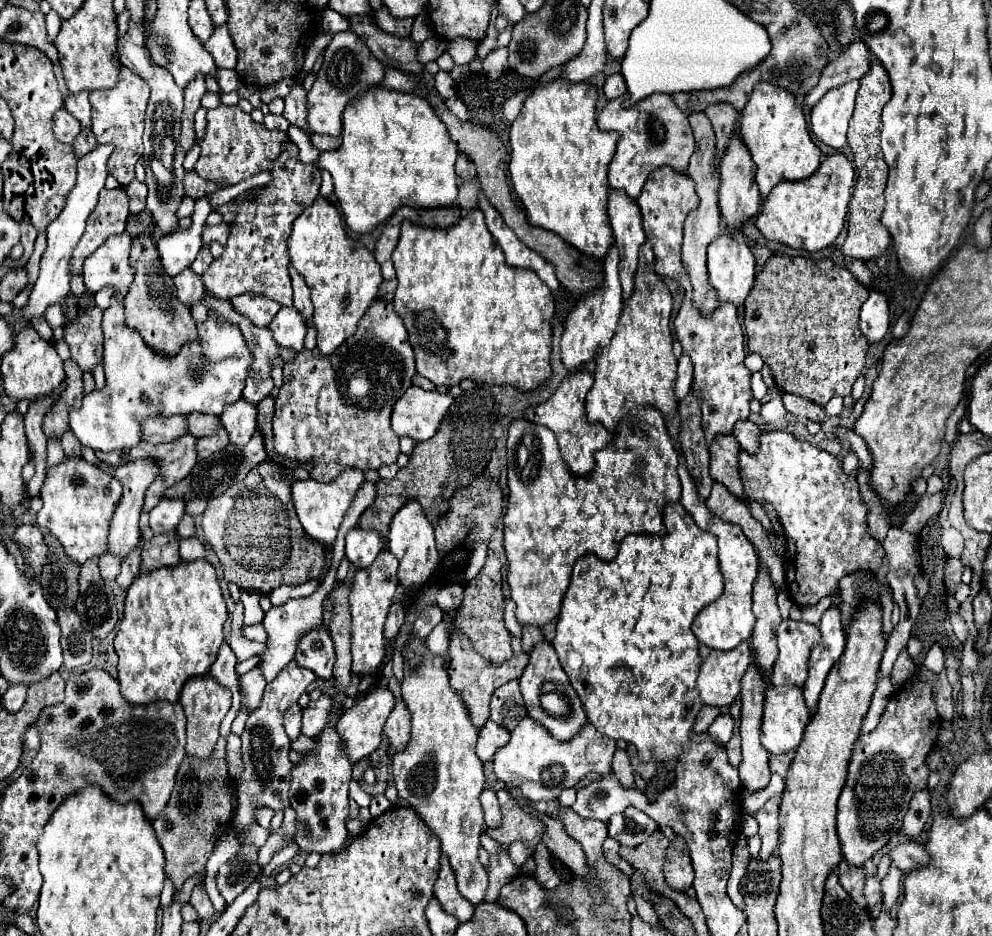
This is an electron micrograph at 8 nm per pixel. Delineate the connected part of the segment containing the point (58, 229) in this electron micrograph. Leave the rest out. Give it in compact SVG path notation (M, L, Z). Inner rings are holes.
M97 145L93 151L89 151L85 157L81 157L77 161L77 185L71 189L71 193L65 199L65 207L59 213L59 217L47 227L47 249L41 257L41 273L39 279L33 287L33 293L27 301L27 307L23 311L25 319L31 321L31 317L41 317L43 311L51 305L51 303L59 303L67 293L69 293L69 271L67 271L67 263L71 259L71 251L75 247L75 243L79 243L83 229L85 229L85 221L89 217L89 213L95 209L97 205L97 195L105 185L105 177L107 177L107 159L111 157L115 147L111 145Z

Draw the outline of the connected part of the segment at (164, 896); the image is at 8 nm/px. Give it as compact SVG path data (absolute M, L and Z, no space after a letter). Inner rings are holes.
M166 877L164 880L164 887L161 893L160 906L157 911L157 919L162 919L163 909L165 909L165 907L167 907L171 903L173 894L174 887L172 881L168 877Z

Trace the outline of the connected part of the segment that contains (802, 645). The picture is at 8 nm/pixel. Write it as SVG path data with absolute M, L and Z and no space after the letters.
M785 619L777 627L777 641L779 641L779 655L773 665L771 683L773 685L797 685L803 687L807 679L807 661L809 651L815 641L819 641L821 633L817 625L805 621Z

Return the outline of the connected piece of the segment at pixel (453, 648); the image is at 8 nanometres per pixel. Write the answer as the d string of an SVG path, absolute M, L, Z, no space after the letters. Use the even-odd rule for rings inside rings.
M453 619L447 621L447 635L449 635L449 655L451 655L451 665L449 665L449 681L451 681L451 687L463 697L467 709L469 709L469 715L471 715L471 721L477 729L483 727L483 723L489 719L489 699L493 695L493 691L497 687L501 687L503 683L511 681L511 679L519 679L523 669L527 667L527 661L529 661L529 655L527 653L519 653L519 655L513 655L511 659L507 659L507 663L487 663L483 659L483 655L479 655L475 651L475 647L471 647L471 641L465 637L465 635L459 635L459 631L455 631L455 625L453 625Z

